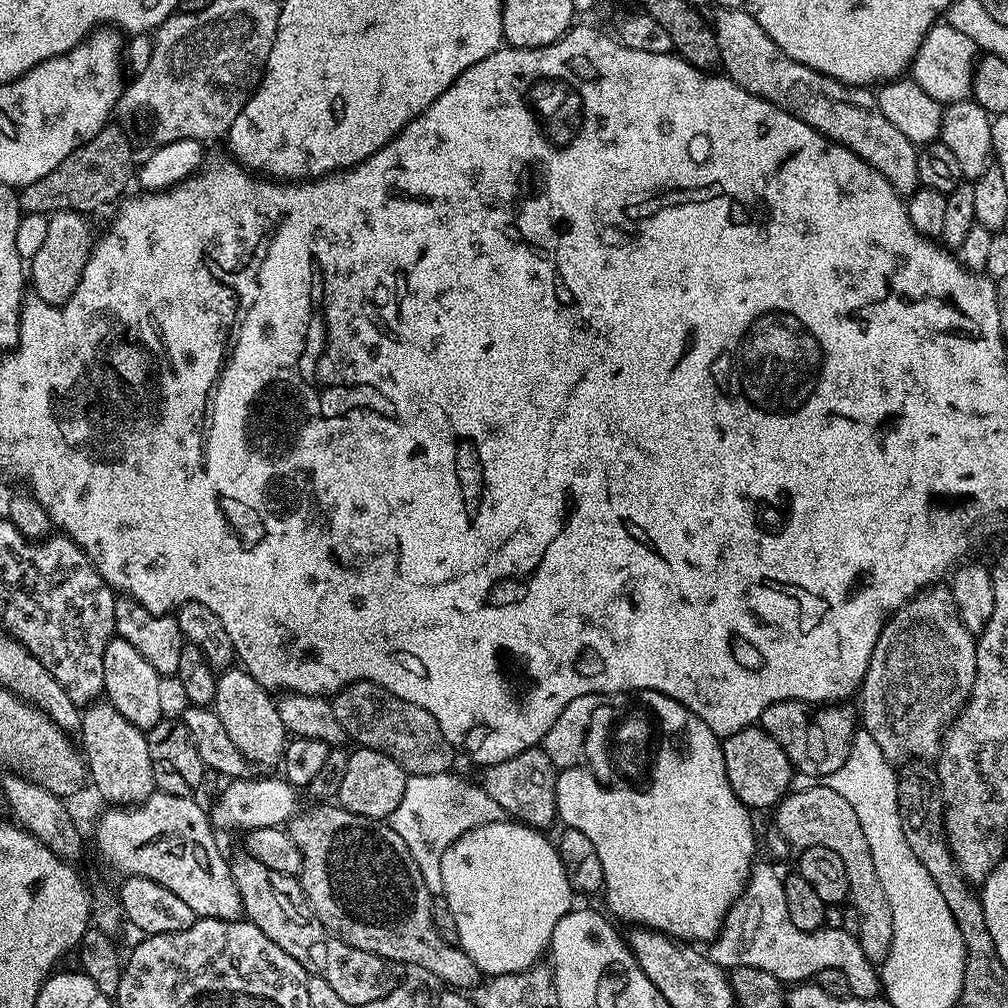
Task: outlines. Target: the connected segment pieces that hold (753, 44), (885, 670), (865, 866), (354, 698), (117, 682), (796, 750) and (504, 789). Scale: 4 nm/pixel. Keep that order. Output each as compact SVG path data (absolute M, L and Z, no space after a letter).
M743 7L716 8L714 14L716 17L710 20L710 27L716 35L716 45L720 55L719 67L723 75L733 80L738 86L742 86L742 90L763 100L769 100L774 106L786 110L786 114L794 114L794 118L806 122L806 126L818 130L826 138L858 154L858 158L862 158L871 168L878 170L878 174L882 174L882 178L886 178L886 182L890 182L890 186L894 186L894 190L900 193L901 197L907 198L916 191L920 184L918 158L916 157L917 145L912 144L910 138L902 134L902 130L895 128L886 119L886 114L882 114L882 110L876 104L875 95L859 96L856 93L859 91L842 86L839 80L816 72L810 66L790 58L790 54L782 51L774 42L774 38L770 38L770 34L766 34L766 30L762 30L762 26L758 26L755 18Z
M944 586L917 592L888 619L874 652L870 654L870 666L866 670L864 683L860 685L858 716L863 731L868 732L878 746L882 746L885 758L893 762L931 761L939 756L944 729L959 714L974 686L977 637L968 632L959 617L951 591L940 587Z
M812 782L809 788L797 787L776 805L776 828L784 840L789 840L796 850L810 846L826 846L842 858L846 866L846 882L848 883L848 900L851 907L858 910L860 930L858 939L866 958L873 962L882 962L887 956L894 938L894 918L890 914L890 902L886 902L886 890L882 890L882 882L878 882L878 870L874 870L874 858L870 855L870 846L866 842L866 834L862 834L862 825L858 822L858 814L854 814L854 806L842 798L842 794L834 794L827 783Z
M369 680L346 685L331 701L334 715L342 722L342 730L346 730L349 738L357 740L355 743L361 748L378 750L394 758L409 776L442 774L453 767L452 744L446 742L446 734L442 734L442 726L434 722L434 714L422 710L422 706L406 702Z
M113 635L109 640L106 650L102 654L102 678L104 679L103 695L109 704L126 718L126 722L134 722L146 734L154 726L158 726L160 720L165 719L164 692L160 689L162 677L126 642L121 636Z
M801 700L774 702L774 706L766 706L762 710L758 724L763 728L790 758L793 769L808 778L826 778L846 762L852 749L852 738L858 731L854 712L848 706L820 706L813 716L808 716L809 709Z
M537 746L522 750L522 754L514 754L514 758L506 758L506 762L487 765L483 769L484 777L478 780L481 788L502 806L505 817L511 818L529 828L548 830L557 823L556 814L556 778L558 770L550 758L546 758L543 747Z

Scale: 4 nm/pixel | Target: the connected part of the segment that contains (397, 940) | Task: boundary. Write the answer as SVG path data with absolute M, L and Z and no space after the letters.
M333 806L333 808L316 808L313 812L306 813L305 816L303 814L293 816L286 825L286 831L288 831L290 838L295 842L302 854L302 866L298 877L300 889L304 891L304 897L310 902L314 914L328 927L329 932L333 936L358 950L366 950L370 954L378 954L382 958L392 961L397 966L417 964L418 967L425 968L430 975L437 976L444 983L444 986L452 990L472 990L468 988L474 987L476 983L478 983L477 985L481 983L482 974L478 970L478 966L474 966L474 962L470 962L470 958L459 946L447 944L438 934L438 930L434 930L434 918L430 914L430 906L432 905L434 894L428 889L426 882L422 882L422 874L418 870L418 866L406 846L406 842L402 842L402 838L398 838L398 834L393 830L391 823L382 820L371 820L358 814L350 814L350 810Z

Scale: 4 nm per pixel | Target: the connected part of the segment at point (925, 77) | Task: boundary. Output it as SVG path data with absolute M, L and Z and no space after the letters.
M937 22L922 38L910 65L910 79L926 94L947 106L953 100L967 100L972 94L972 69L978 64L978 47L973 39L954 30L946 22Z

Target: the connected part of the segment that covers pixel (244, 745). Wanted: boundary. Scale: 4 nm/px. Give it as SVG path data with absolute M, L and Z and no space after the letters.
M243 667L225 668L217 675L214 710L218 718L222 718L226 734L230 734L234 746L242 750L249 765L272 768L283 761L286 733L282 726L282 718L278 718L276 700L273 693L261 686Z

